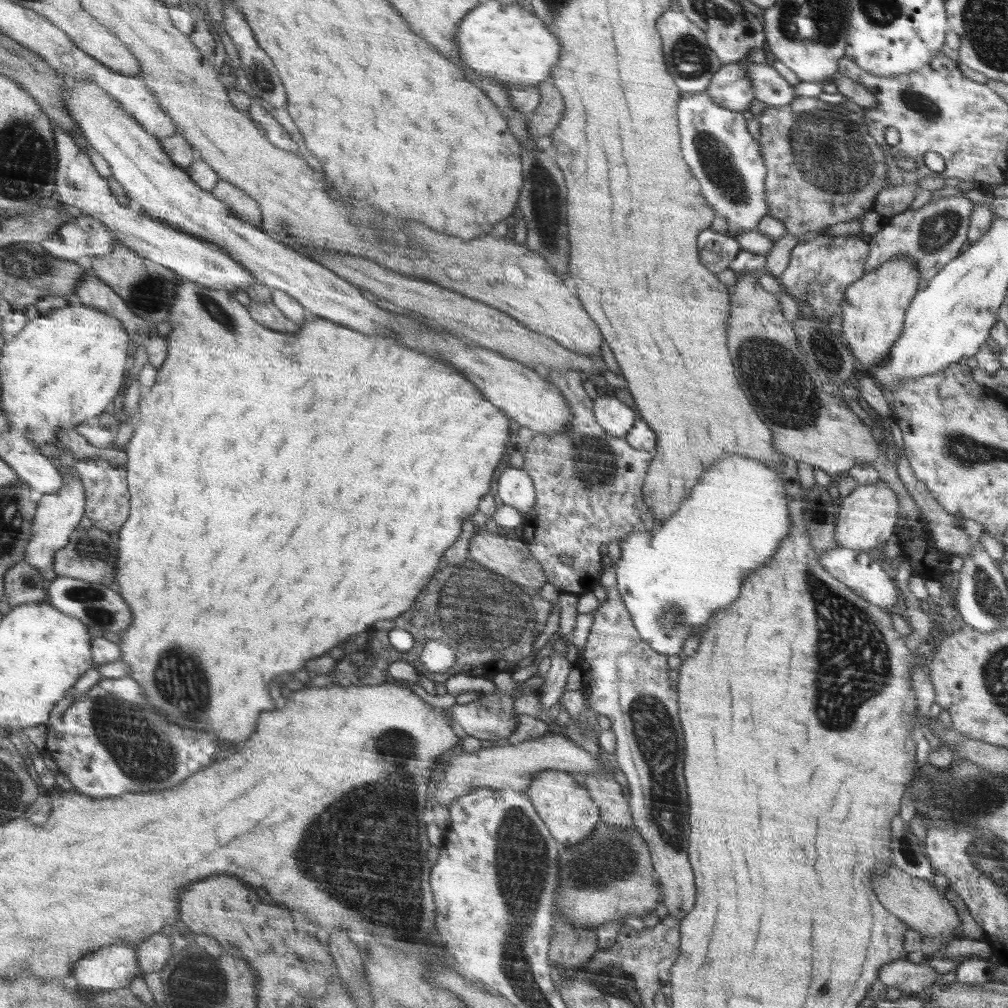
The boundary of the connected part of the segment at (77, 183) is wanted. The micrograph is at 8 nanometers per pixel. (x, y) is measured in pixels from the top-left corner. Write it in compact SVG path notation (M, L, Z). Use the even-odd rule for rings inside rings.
M54 124L58 141L58 151L61 152L61 163L58 168L57 190L62 201L82 209L88 216L100 219L110 229L116 231L116 238L129 244L137 253L147 259L167 266L178 272L184 279L190 279L213 289L245 290L257 282L252 277L250 269L238 263L230 253L222 251L218 245L202 240L188 232L174 228L166 222L154 219L134 205L120 203L112 194L110 184L96 170L92 158L83 149L83 145L64 128Z

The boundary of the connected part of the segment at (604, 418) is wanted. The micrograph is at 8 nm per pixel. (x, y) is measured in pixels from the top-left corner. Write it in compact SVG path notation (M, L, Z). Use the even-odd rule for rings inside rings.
M607 394L604 397L598 396L597 402L594 403L594 412L598 424L601 424L607 433L623 439L639 417L634 405L627 405L616 396Z

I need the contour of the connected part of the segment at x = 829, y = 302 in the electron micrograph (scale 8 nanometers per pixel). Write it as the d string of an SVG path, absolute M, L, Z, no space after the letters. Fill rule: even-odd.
M818 232L813 234L812 240L800 240L790 253L788 268L778 276L794 300L801 300L810 305L813 316L829 323L834 314L842 316L841 304L845 300L848 286L860 280L866 273L866 264L869 258L869 243L860 236L830 236Z

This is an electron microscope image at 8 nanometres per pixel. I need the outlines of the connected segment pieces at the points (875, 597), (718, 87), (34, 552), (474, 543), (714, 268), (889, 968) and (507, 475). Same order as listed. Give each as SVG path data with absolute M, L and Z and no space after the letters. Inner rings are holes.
M836 547L833 550L823 552L821 556L818 556L818 561L829 570L832 576L847 584L850 589L853 589L860 597L864 597L866 601L870 601L880 608L886 608L886 611L901 610L902 603L900 594L894 585L894 575L888 568L884 568L882 561L878 561L868 553L844 547Z
M762 48L750 49L743 60L720 67L705 91L719 105L734 112L749 110L748 106L752 104L756 90L747 68L754 64L768 64L766 52Z
M60 460L55 461L55 464L64 475L64 486L57 492L43 495L37 510L34 537L25 559L32 566L36 566L50 582L59 577L55 569L58 552L70 544L73 533L80 528L80 522L86 516L89 503L85 481L82 480L76 466L68 469L60 464Z
M484 525L476 527L470 540L468 559L485 565L491 571L498 572L498 575L502 575L502 578L506 578L509 582L523 588L523 592L527 592L527 595L534 595L535 591L540 591L540 586L546 582L545 570L522 540L508 538L505 533L489 532Z
M706 229L697 239L697 247L700 249L701 263L710 272L718 273L728 268L728 264L738 256L740 243L733 236Z
M907 958L880 968L880 981L887 987L899 989L904 996L920 995L922 990L932 986L940 976L926 960L916 964Z
M521 466L507 467L498 478L498 496L504 505L510 505L520 513L524 520L537 502L537 492L533 479Z

